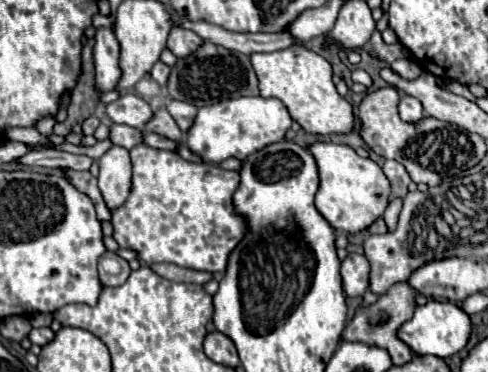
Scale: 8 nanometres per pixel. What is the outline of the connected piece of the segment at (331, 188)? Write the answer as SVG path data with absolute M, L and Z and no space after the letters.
M314 143L308 147L318 163L320 187L316 193L316 209L336 229L350 235L366 231L376 219L380 219L390 201L390 179L372 161L360 157L352 147L340 143Z

